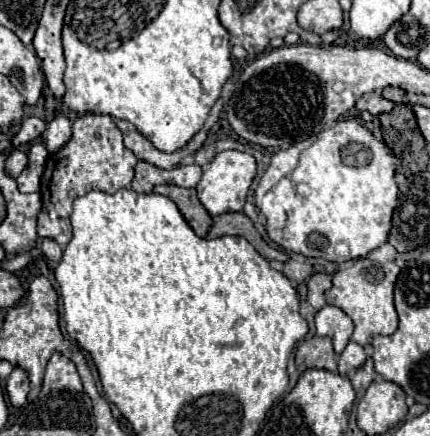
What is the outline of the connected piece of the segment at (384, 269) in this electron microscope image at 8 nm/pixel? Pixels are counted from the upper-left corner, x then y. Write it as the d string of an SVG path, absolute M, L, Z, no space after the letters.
M359 259L353 265L333 275L333 287L325 291L327 303L343 309L355 323L353 341L367 345L373 335L391 335L397 331L397 311L393 305L393 287L399 275L395 261L375 263L371 259Z

